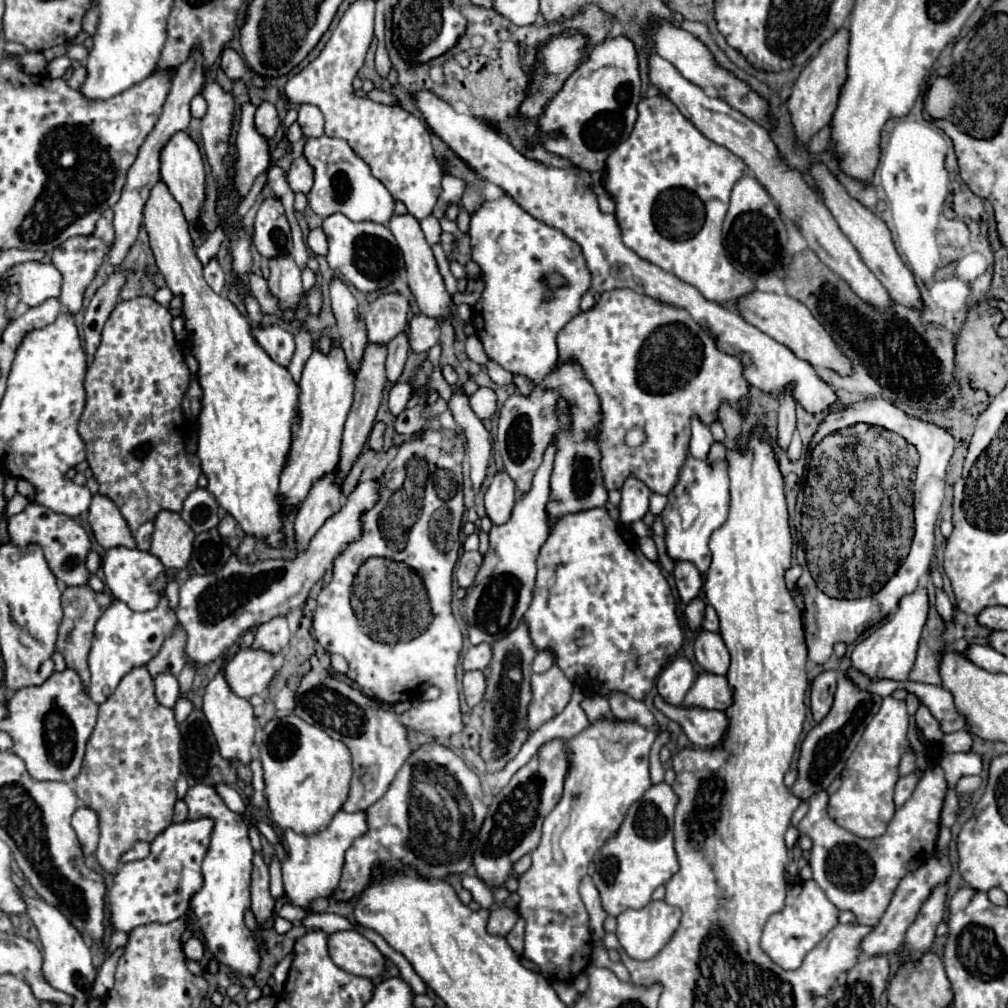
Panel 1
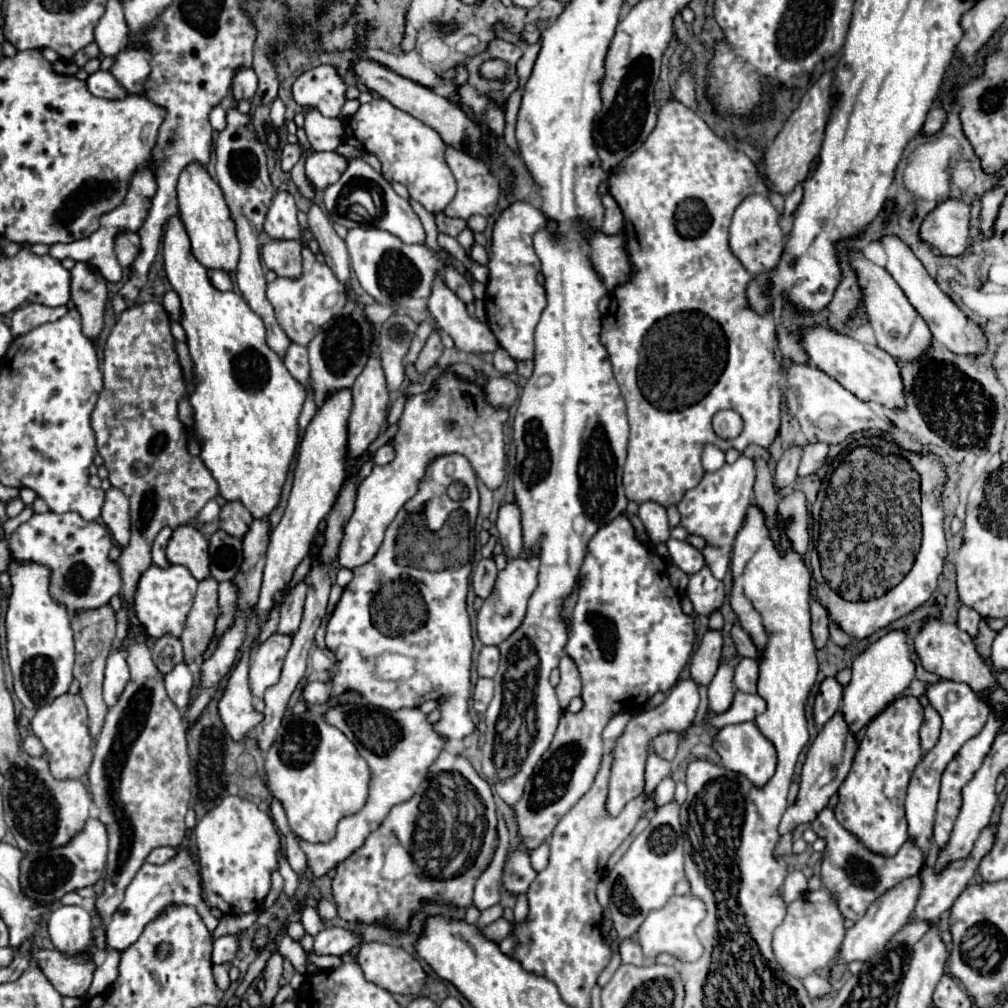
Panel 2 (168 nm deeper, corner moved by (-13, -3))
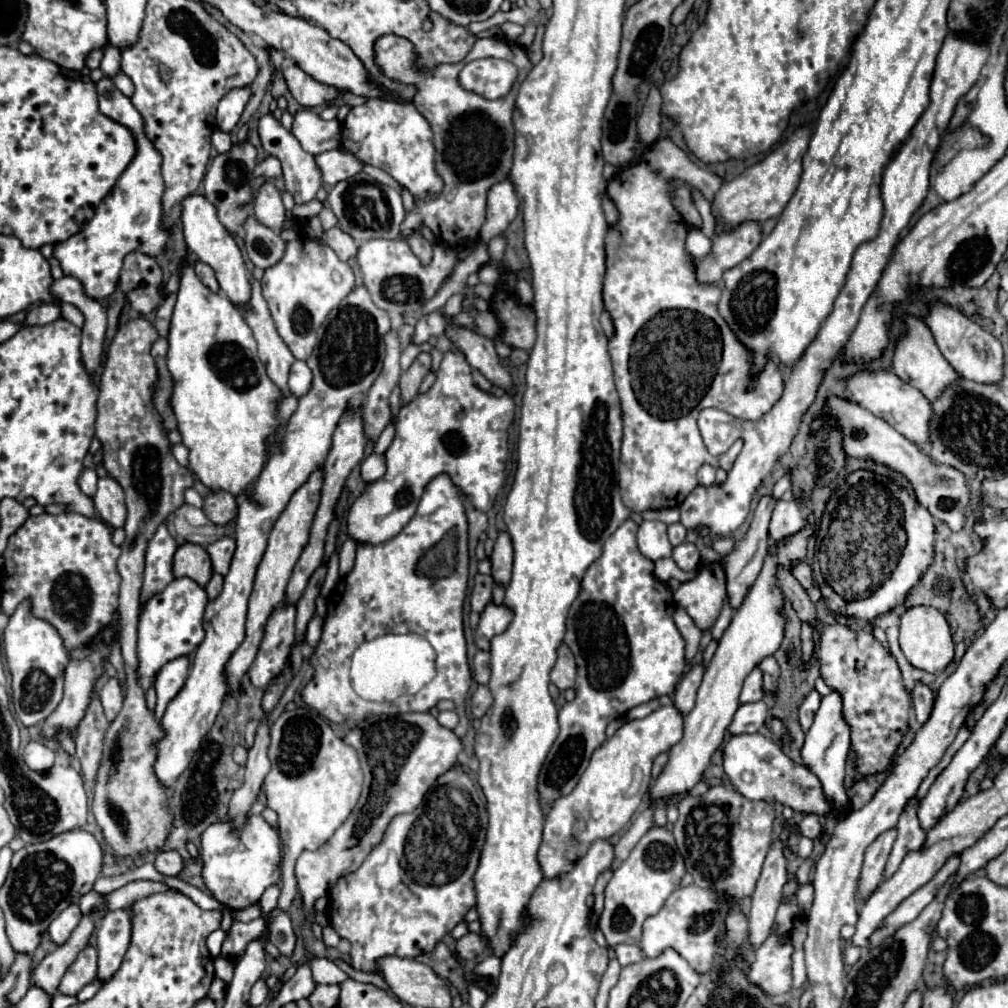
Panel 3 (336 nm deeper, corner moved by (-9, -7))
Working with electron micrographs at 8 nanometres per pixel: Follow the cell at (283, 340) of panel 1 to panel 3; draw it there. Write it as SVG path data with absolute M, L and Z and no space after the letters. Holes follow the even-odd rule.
M295 361L291 365L291 373L289 373L289 391L295 395L295 397L301 397L309 391L311 387L311 369L305 365L305 361Z

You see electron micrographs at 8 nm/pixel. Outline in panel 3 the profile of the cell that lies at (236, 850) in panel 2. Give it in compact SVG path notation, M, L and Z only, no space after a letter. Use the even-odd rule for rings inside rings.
M247 815L241 827L221 819L211 823L201 835L201 861L203 881L209 893L231 911L255 905L263 891L281 879L281 839L279 833L261 817Z

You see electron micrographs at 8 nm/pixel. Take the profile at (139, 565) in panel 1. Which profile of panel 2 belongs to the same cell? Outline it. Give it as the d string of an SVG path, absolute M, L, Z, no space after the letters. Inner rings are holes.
M151 565L139 579L139 589L135 595L135 611L151 639L159 639L163 635L173 635L175 639L181 637L187 621L187 613L191 611L191 601L195 597L195 577L187 567L171 565L167 569L159 569Z

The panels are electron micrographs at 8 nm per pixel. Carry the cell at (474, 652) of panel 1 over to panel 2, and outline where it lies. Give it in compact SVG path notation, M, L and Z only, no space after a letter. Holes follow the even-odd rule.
M483 647L477 659L477 673L479 677L493 677L499 665L499 649L497 647Z

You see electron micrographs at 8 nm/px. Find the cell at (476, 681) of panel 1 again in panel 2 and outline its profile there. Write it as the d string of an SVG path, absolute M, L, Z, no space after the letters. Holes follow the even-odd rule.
M479 679L475 685L475 693L473 693L473 707L477 713L485 713L485 709L489 707L493 697L493 679Z

